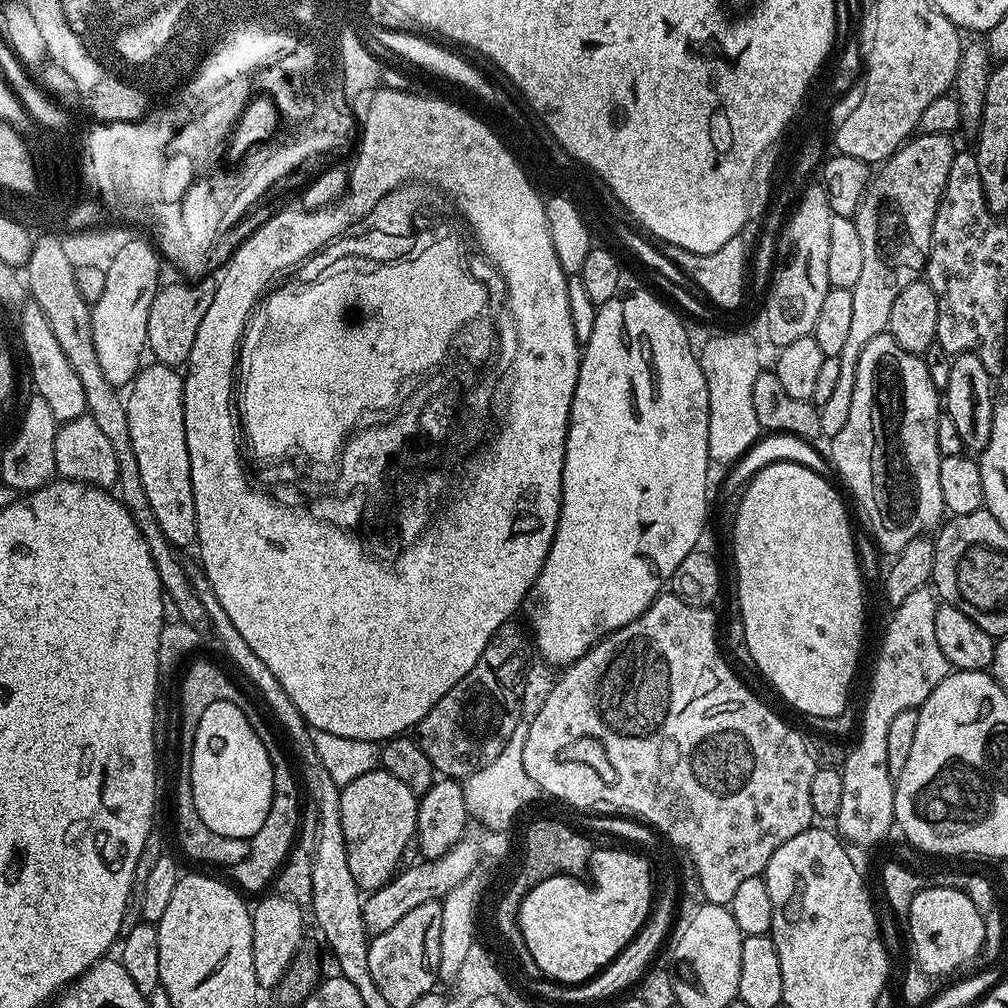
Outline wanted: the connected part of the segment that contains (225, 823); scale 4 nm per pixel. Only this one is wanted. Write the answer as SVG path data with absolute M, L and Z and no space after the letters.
M212 702L202 713L198 722L197 734L190 745L191 768L189 778L192 780L194 806L198 806L198 814L202 814L202 822L210 826L218 834L226 834L230 838L248 840L266 822L266 814L270 814L270 802L274 790L274 774L272 759L254 726L250 726L246 714L234 702Z

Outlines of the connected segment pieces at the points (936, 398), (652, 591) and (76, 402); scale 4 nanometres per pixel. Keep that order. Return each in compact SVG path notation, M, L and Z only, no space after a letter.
M887 334L866 342L861 350L854 378L854 402L846 427L831 437L830 464L844 479L854 499L860 503L880 548L889 554L902 551L907 544L931 533L945 519L942 486L938 482L941 454L938 450L938 418L942 415L942 396L930 382L930 370L923 359L898 346Z
M632 292L629 296L617 294L597 307L594 318L594 331L590 342L583 345L578 370L578 386L574 386L574 402L570 402L570 418L566 434L566 454L562 470L562 502L558 526L546 562L530 586L528 597L522 605L523 615L528 615L527 627L530 629L534 648L548 664L567 666L582 658L598 641L610 632L617 632L622 626L634 622L665 591L671 581L674 570L682 563L686 554L697 551L700 535L704 532L704 523L708 520L708 415L710 398L706 390L706 378L702 374L700 357L688 345L688 332L680 321L681 313L671 303L665 302L659 295L648 292Z
M31 302L27 307L27 312L23 312L18 317L18 324L20 324L20 340L24 343L25 354L28 355L28 368L32 371L32 384L36 387L33 388L35 395L46 398L58 422L85 415L88 411L86 391L83 390L81 379L74 372L70 360L66 358L65 351L54 336L54 331L50 328L50 322L47 321L42 306Z

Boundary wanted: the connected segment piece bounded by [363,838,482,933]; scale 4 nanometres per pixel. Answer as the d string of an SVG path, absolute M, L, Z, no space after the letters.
M465 838L455 844L446 854L442 854L434 860L410 864L403 870L397 871L388 883L369 891L363 897L366 928L373 933L385 932L390 930L390 926L394 926L394 922L398 922L398 918L410 914L410 910L414 910L414 906L422 906L422 902L431 900L443 901L444 895L450 890L454 890L454 886L458 886L463 880L468 879L481 856L479 842Z

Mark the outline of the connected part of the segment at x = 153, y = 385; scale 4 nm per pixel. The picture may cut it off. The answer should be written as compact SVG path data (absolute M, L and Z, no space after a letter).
M155 362L141 367L126 392L130 439L151 509L162 534L177 550L193 547L198 534L194 490L190 478L190 454L186 450L184 378L168 364Z

